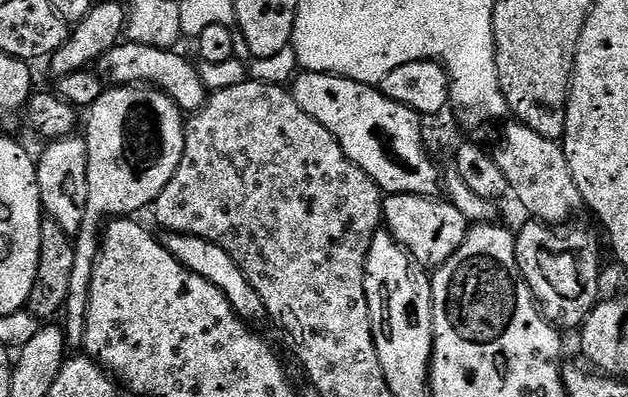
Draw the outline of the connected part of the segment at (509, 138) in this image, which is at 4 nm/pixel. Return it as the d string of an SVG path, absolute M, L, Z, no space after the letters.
M511 121L503 131L499 151L494 152L501 173L511 186L510 194L519 198L519 203L528 211L532 220L552 225L563 225L574 217L583 207L583 198L577 189L577 181L569 170L562 146L554 139L533 133L524 123Z

